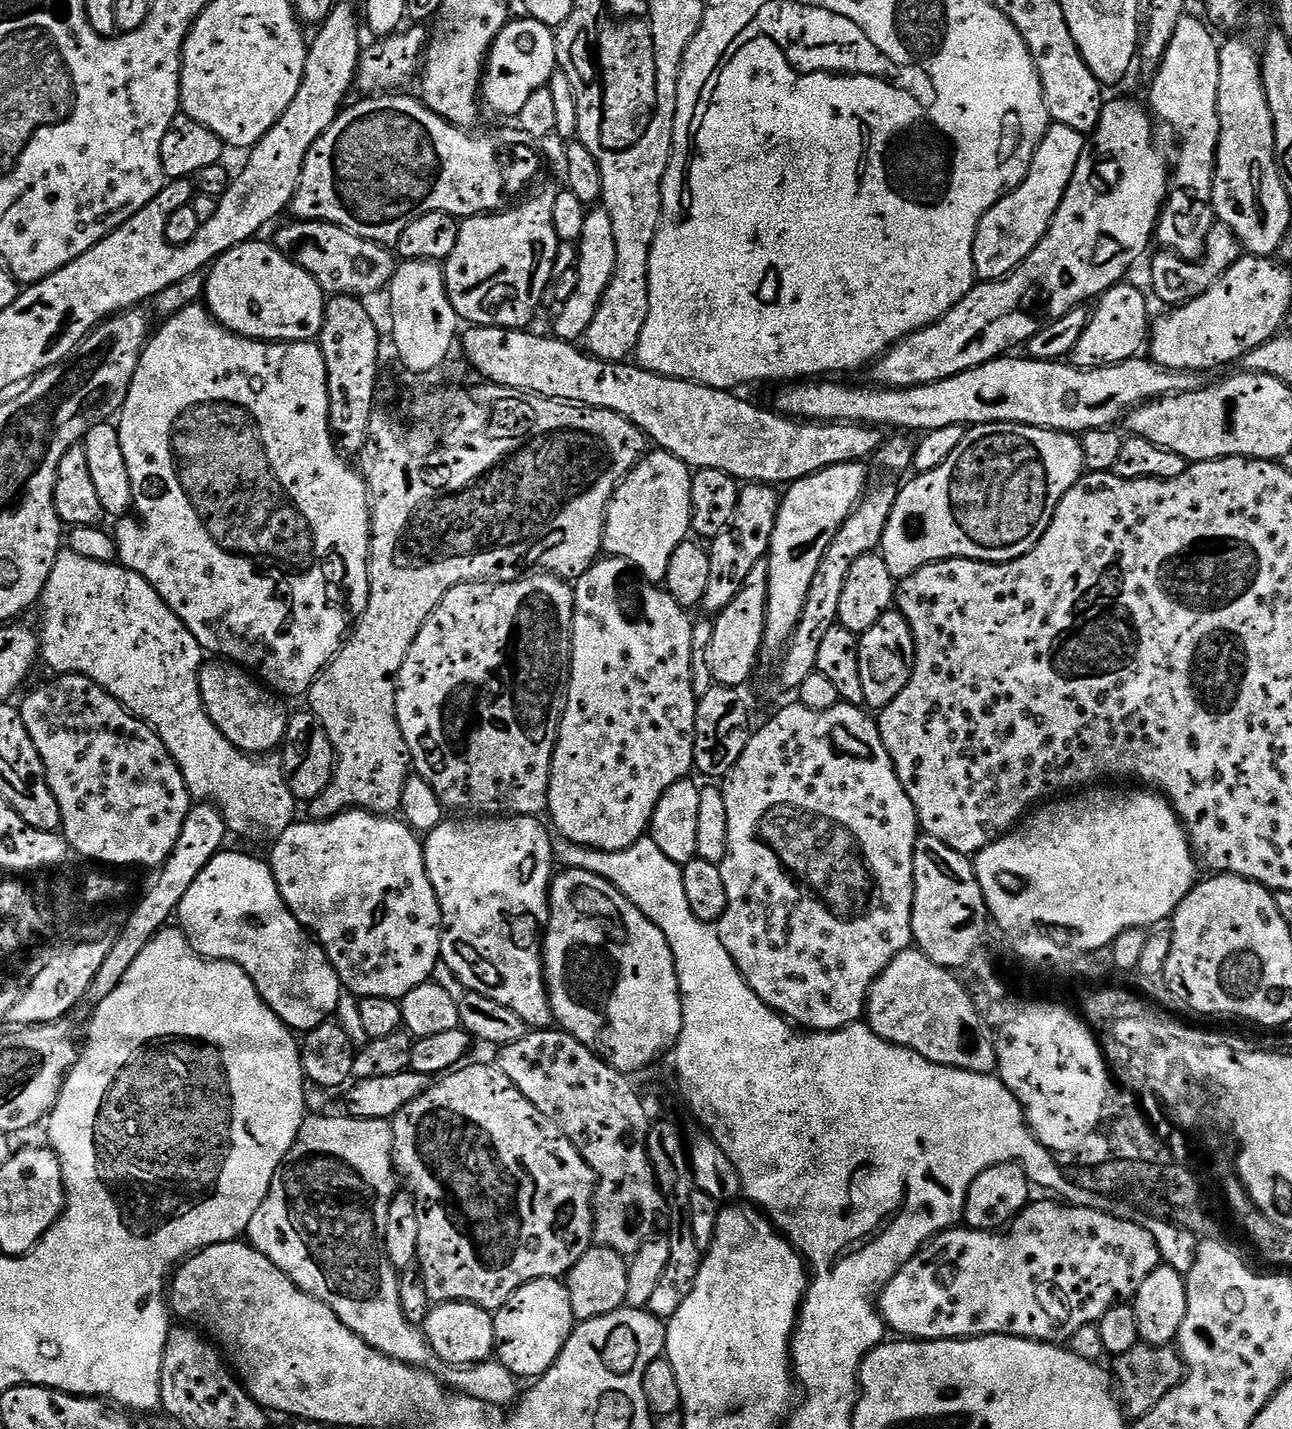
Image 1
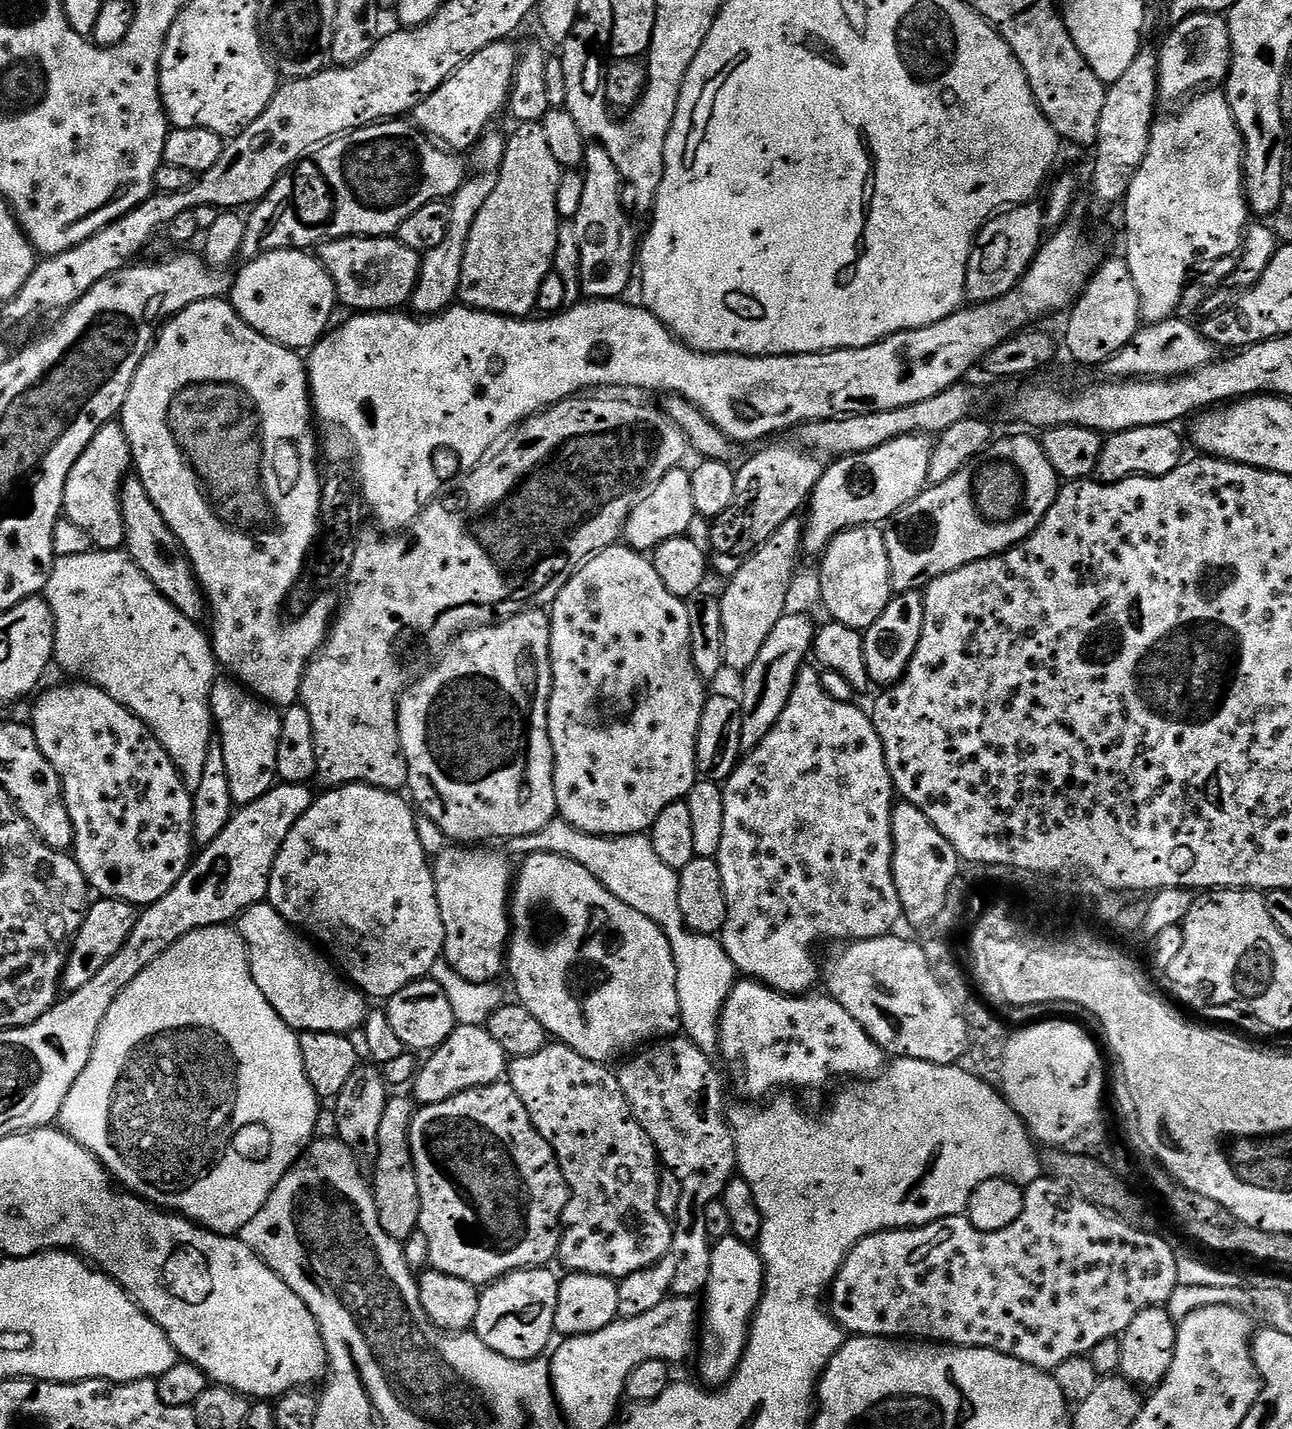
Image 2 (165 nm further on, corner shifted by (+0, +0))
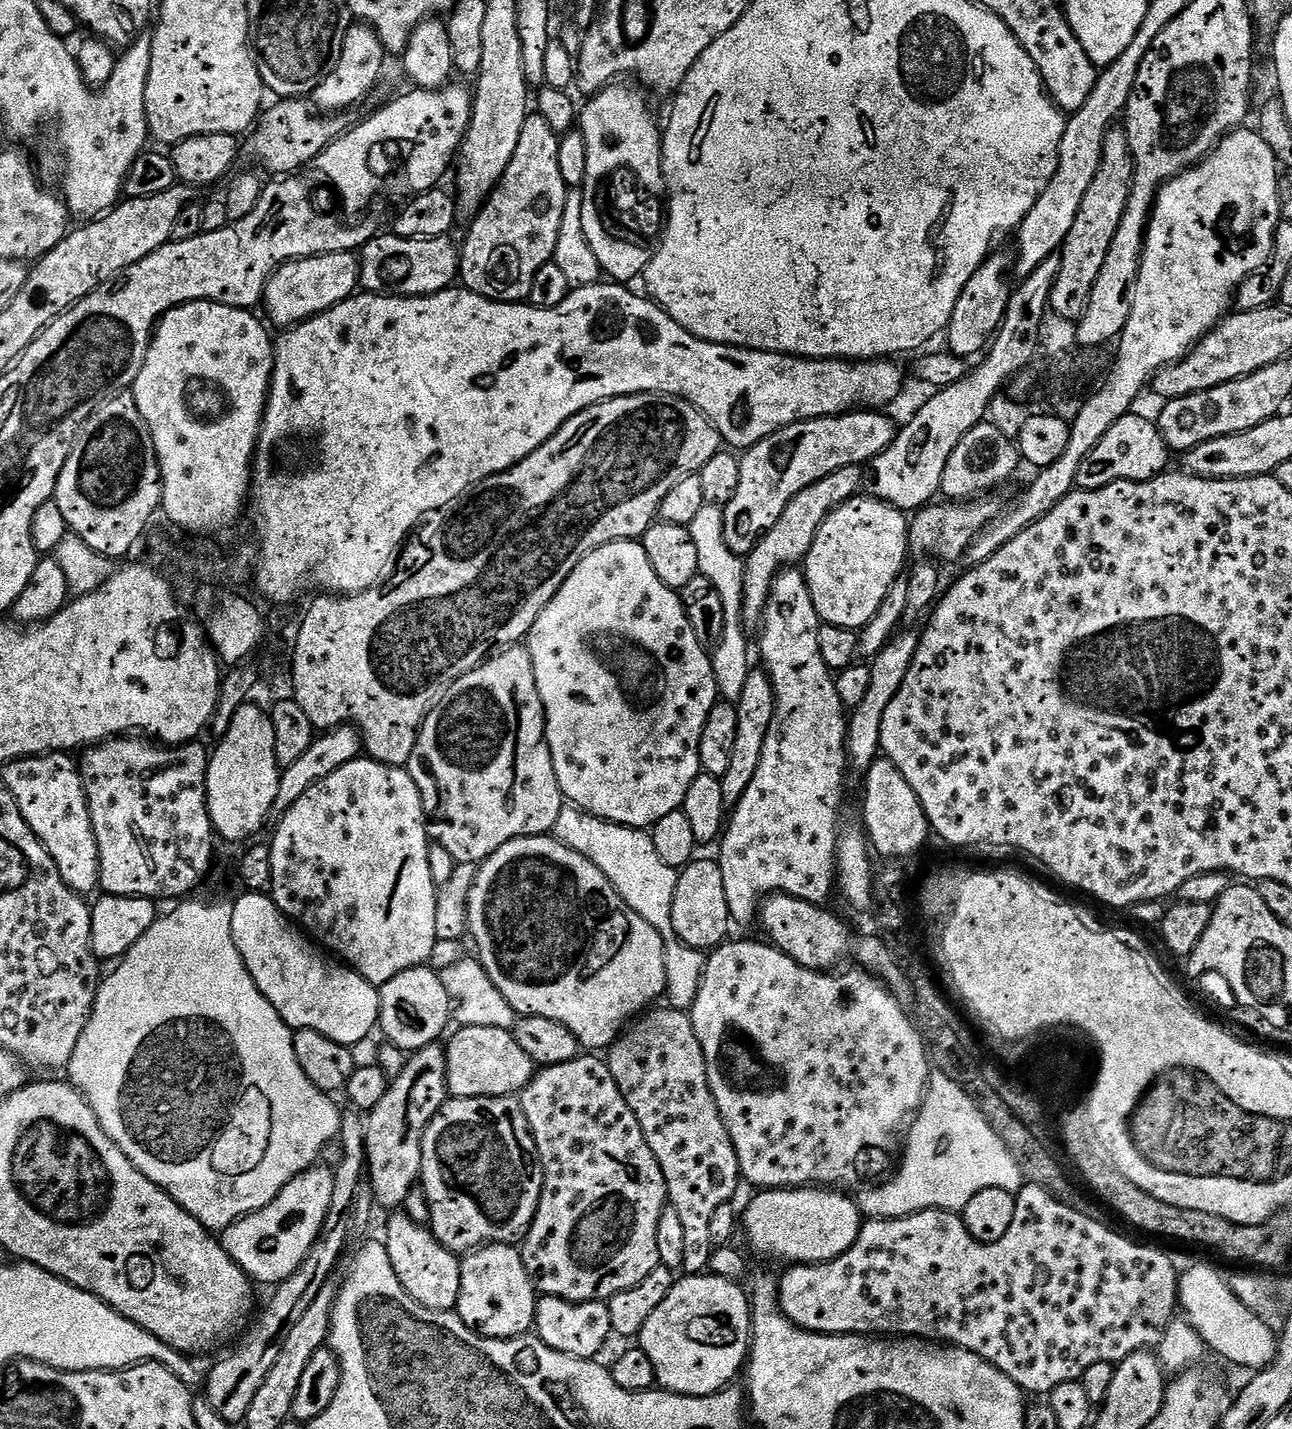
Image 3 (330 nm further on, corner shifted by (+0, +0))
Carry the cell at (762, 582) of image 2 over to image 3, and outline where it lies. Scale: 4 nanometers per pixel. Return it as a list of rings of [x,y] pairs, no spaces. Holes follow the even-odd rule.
[[[861,465],[842,466],[842,470],[834,470],[834,474],[826,474],[826,478],[818,478],[814,486],[806,486],[806,490],[801,490],[798,494],[794,494],[794,498],[790,498],[786,510],[782,510],[782,518],[774,522],[774,526],[744,560],[742,618],[745,629],[756,630],[763,625],[766,602],[770,598],[770,590],[774,586],[778,573],[803,561],[808,555],[810,546],[814,546],[814,538],[822,522],[826,522],[826,518],[830,518],[830,514],[841,508],[847,500],[861,495],[863,488],[860,487],[863,484],[865,487],[866,472]]]

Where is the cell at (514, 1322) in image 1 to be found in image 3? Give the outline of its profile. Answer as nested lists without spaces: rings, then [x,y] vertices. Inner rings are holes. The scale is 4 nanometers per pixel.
[[[485,1244],[484,1247],[475,1249],[463,1257],[460,1261],[460,1289],[458,1290],[458,1302],[455,1306],[456,1315],[462,1318],[462,1322],[472,1332],[478,1333],[479,1336],[485,1336],[491,1340],[512,1340],[516,1336],[527,1336],[533,1331],[536,1323],[536,1302],[538,1293],[536,1287],[532,1285],[532,1279],[526,1274],[524,1263],[520,1257],[519,1247],[511,1244]]]

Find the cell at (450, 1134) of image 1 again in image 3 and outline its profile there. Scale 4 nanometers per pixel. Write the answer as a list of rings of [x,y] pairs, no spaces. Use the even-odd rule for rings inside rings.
[[[475,1096],[474,1098],[449,1098],[444,1101],[442,1110],[430,1122],[428,1129],[422,1137],[422,1170],[418,1184],[424,1189],[425,1196],[429,1202],[430,1231],[442,1246],[457,1254],[467,1254],[475,1249],[484,1247],[485,1244],[511,1244],[519,1245],[530,1230],[534,1222],[534,1214],[538,1210],[538,1202],[542,1194],[542,1166],[538,1158],[536,1143],[532,1137],[530,1126],[526,1122],[526,1114],[522,1114],[522,1106],[516,1096]]]

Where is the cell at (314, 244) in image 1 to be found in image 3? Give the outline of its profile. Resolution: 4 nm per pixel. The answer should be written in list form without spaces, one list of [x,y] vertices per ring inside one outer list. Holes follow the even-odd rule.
[[[377,234],[359,249],[360,288],[373,296],[432,296],[457,283],[460,248],[448,236],[407,240],[395,234]]]

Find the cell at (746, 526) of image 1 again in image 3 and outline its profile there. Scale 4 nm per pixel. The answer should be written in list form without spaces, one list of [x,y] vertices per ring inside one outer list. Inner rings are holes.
[[[853,410],[842,416],[823,416],[821,420],[799,420],[797,424],[786,426],[781,432],[767,436],[762,442],[747,449],[740,456],[742,475],[738,482],[738,494],[734,494],[731,502],[723,505],[724,537],[730,550],[741,558],[747,557],[774,526],[774,522],[782,518],[782,510],[786,510],[786,505],[790,503],[790,498],[794,498],[794,494],[806,490],[806,486],[814,486],[818,478],[826,478],[826,474],[842,470],[842,466],[864,466],[878,458],[882,450],[892,445],[898,431],[898,424],[884,415],[888,414],[880,410]]]

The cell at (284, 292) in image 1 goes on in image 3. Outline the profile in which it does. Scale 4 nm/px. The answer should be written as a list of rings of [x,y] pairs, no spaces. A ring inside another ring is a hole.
[[[356,252],[308,256],[305,260],[291,260],[273,274],[264,291],[262,308],[280,330],[287,330],[357,295],[359,288],[360,261]]]

